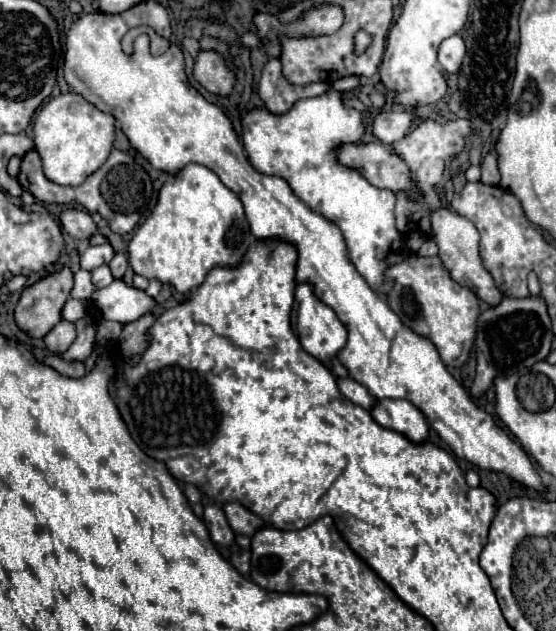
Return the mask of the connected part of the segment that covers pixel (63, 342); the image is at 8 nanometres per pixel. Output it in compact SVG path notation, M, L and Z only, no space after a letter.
M60 321L46 337L44 337L44 343L48 347L48 351L56 353L56 355L62 355L68 351L68 347L74 343L76 339L76 329L72 323L68 321Z

